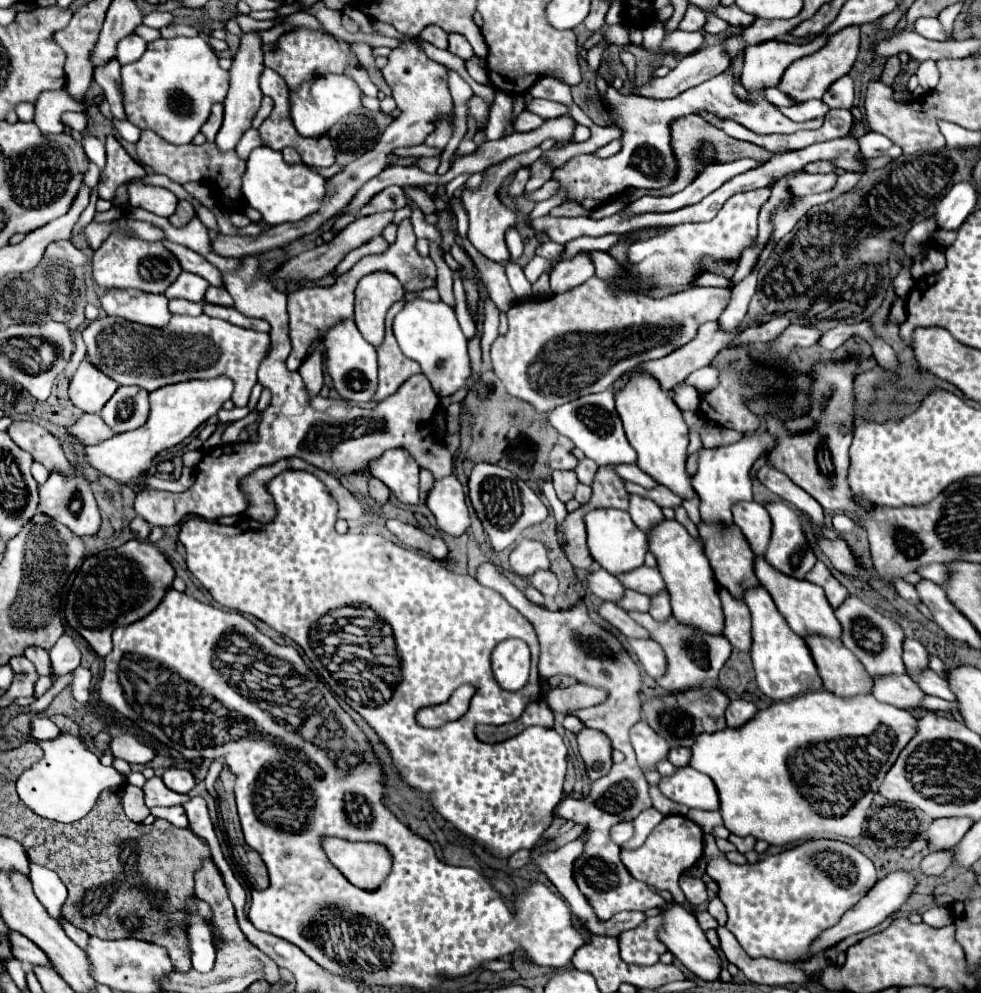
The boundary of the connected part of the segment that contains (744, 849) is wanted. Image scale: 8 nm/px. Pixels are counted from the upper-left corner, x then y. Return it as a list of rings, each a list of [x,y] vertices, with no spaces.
[[[730,835],[728,839],[736,845],[736,849],[738,849],[740,853],[748,853],[748,851],[752,851],[752,849],[754,849],[754,843],[756,843],[754,837],[738,837],[738,835]]]

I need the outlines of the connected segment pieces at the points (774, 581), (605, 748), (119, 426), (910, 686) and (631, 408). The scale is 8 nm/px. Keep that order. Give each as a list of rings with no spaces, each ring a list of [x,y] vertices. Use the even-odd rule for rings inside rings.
[[[762,555],[754,557],[754,571],[756,571],[760,585],[764,585],[766,591],[772,595],[778,611],[784,615],[784,619],[792,631],[796,631],[800,637],[804,637],[808,633],[816,633],[816,635],[840,639],[842,627],[840,627],[838,619],[834,617],[834,611],[832,611],[822,587],[818,587],[806,579],[790,579],[790,575],[782,575],[780,571],[774,571],[774,567],[770,567],[770,563],[766,563],[766,559]]]
[[[582,729],[578,735],[578,751],[586,765],[588,777],[600,779],[612,767],[612,745],[610,739],[596,729]]]
[[[118,387],[112,399],[104,405],[100,417],[114,433],[138,429],[146,423],[150,413],[148,393],[140,387]]]
[[[884,675],[882,679],[872,677],[870,693],[884,703],[890,703],[898,709],[918,709],[924,693],[908,675]]]
[[[644,369],[630,373],[626,385],[614,391],[616,411],[624,423],[626,437],[638,453],[638,467],[654,477],[660,485],[666,485],[682,499],[694,497],[692,477],[686,473],[686,449],[688,449],[688,425],[682,411],[660,387],[660,383]]]

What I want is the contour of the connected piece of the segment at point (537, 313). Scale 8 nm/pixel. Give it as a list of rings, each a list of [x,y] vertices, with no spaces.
[[[592,277],[572,291],[552,295],[550,299],[530,303],[518,301],[506,313],[508,333],[492,343],[492,367],[510,395],[528,401],[536,411],[544,413],[550,411],[550,407],[568,403],[570,399],[606,391],[616,379],[620,379],[626,371],[638,367],[640,363],[670,355],[670,351],[676,351],[678,347],[690,343],[702,323],[718,321],[728,303],[730,289],[694,287],[684,293],[654,299],[648,295],[632,295],[622,291],[618,291],[618,295],[612,295],[602,279]]]

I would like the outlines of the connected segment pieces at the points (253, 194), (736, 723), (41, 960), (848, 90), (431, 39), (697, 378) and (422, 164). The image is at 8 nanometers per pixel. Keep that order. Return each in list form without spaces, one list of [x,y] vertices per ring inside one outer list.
[[[256,147],[248,157],[248,167],[242,177],[242,193],[244,193],[246,203],[250,207],[254,207],[256,211],[260,211],[262,219],[268,225],[280,225],[286,221],[300,221],[300,219],[312,215],[314,211],[318,211],[322,199],[326,197],[326,183],[328,183],[328,179],[322,177],[320,173],[312,171],[308,165],[302,165],[302,163],[290,165],[282,159],[280,151],[272,151],[270,147]]]
[[[744,699],[732,701],[726,707],[726,723],[728,723],[728,727],[740,727],[746,721],[750,721],[756,715],[756,711],[758,711],[756,705],[750,701],[744,701]]]
[[[8,931],[8,941],[10,941],[10,949],[12,955],[16,959],[20,959],[22,967],[26,973],[32,971],[37,965],[50,965],[48,957],[44,955],[44,951],[40,947],[36,947],[30,939],[26,939],[24,935],[16,933],[16,931]]]
[[[848,75],[838,79],[834,85],[830,85],[830,89],[822,97],[822,101],[830,109],[850,109],[852,101],[854,101],[854,83],[852,83],[852,79]]]
[[[426,27],[422,33],[420,33],[422,39],[426,39],[428,43],[432,43],[434,47],[438,49],[446,49],[448,47],[448,33],[442,31],[440,27]]]
[[[708,365],[708,367],[702,367],[702,369],[698,369],[698,371],[694,371],[684,383],[688,383],[692,387],[702,387],[702,389],[712,389],[712,387],[716,387],[716,383],[718,383],[718,371],[716,371],[716,367],[712,367],[712,365]]]
[[[420,157],[414,165],[426,173],[436,173],[436,169],[440,165],[440,157]]]

